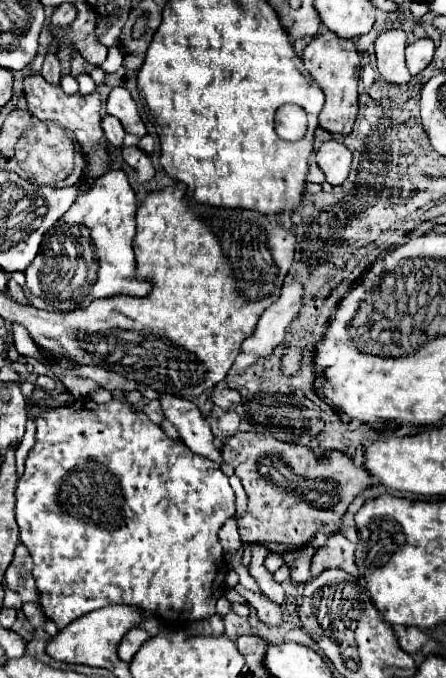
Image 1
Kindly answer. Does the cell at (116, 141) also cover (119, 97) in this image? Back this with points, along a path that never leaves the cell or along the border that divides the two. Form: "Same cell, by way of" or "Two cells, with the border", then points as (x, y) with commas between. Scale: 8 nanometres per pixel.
Two cells, with the border (104, 114), (114, 116), (114, 118), (120, 120), (122, 126), (124, 127), (124, 130), (127, 133)

